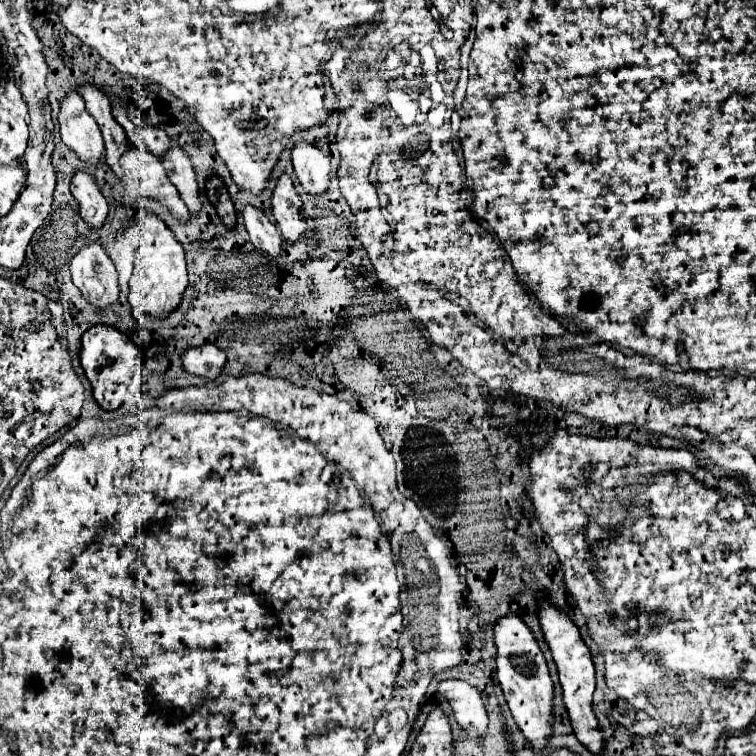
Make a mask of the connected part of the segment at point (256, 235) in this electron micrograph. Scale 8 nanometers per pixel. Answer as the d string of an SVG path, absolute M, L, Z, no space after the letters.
M245 205L241 215L243 215L245 229L251 237L251 243L257 249L267 251L269 255L277 257L281 251L281 243L283 243L281 231L267 219L267 215L261 209L257 209L253 205Z

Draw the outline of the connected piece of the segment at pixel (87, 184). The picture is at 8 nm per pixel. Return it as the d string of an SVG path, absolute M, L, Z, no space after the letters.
M75 171L71 179L71 193L79 203L83 221L91 227L101 227L107 217L107 201L97 185L95 175L89 171Z

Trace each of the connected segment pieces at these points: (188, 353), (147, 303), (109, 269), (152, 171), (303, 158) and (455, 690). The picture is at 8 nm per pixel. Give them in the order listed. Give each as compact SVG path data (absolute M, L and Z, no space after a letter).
M213 343L187 347L181 353L181 365L187 373L209 377L209 379L215 379L221 373L225 359L227 359L225 351L215 347Z
M141 209L137 213L137 217L139 217L139 225L141 225L141 245L137 249L135 271L129 281L129 287L131 287L129 301L133 305L135 317L139 317L139 313L145 313L151 317L165 317L173 309L177 309L181 295L187 287L187 269L185 269L183 247L159 215Z
M93 241L85 245L71 259L71 275L73 283L81 289L83 297L89 303L105 307L117 301L119 297L117 269L101 243Z
M129 143L125 155L121 157L121 167L125 171L127 189L131 191L131 195L135 195L137 199L159 199L175 213L177 219L189 219L189 211L185 203L181 203L179 191L173 187L173 183L169 183L169 177L165 175L165 167L159 157Z
M297 141L291 149L291 161L305 191L323 193L329 187L329 159L317 145Z
M447 679L437 683L437 695L447 699L455 721L469 735L483 735L487 731L487 711L475 687L461 679Z

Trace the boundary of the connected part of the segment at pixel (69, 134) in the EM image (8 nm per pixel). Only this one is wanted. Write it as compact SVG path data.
M67 91L59 101L59 125L61 125L61 141L77 153L79 159L97 165L105 147L101 131L95 119L85 111L85 101L77 91Z

